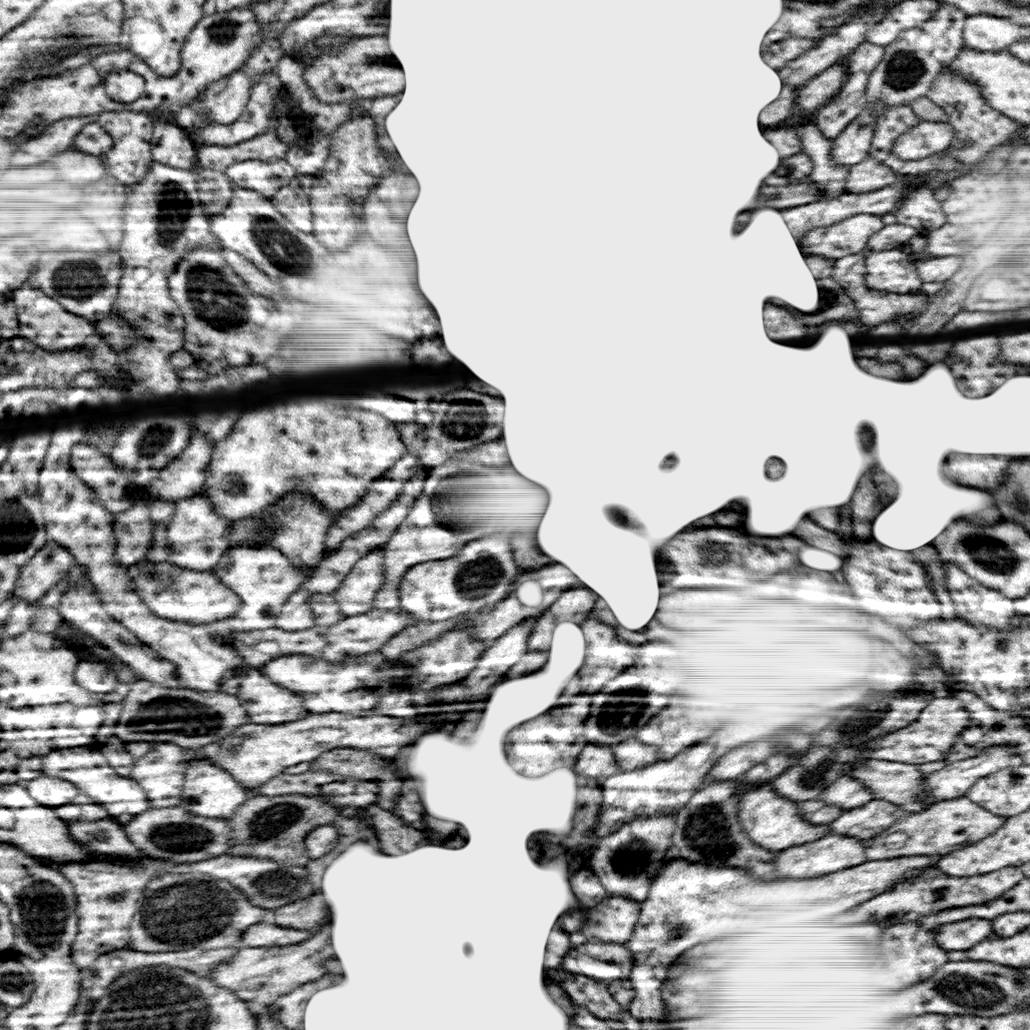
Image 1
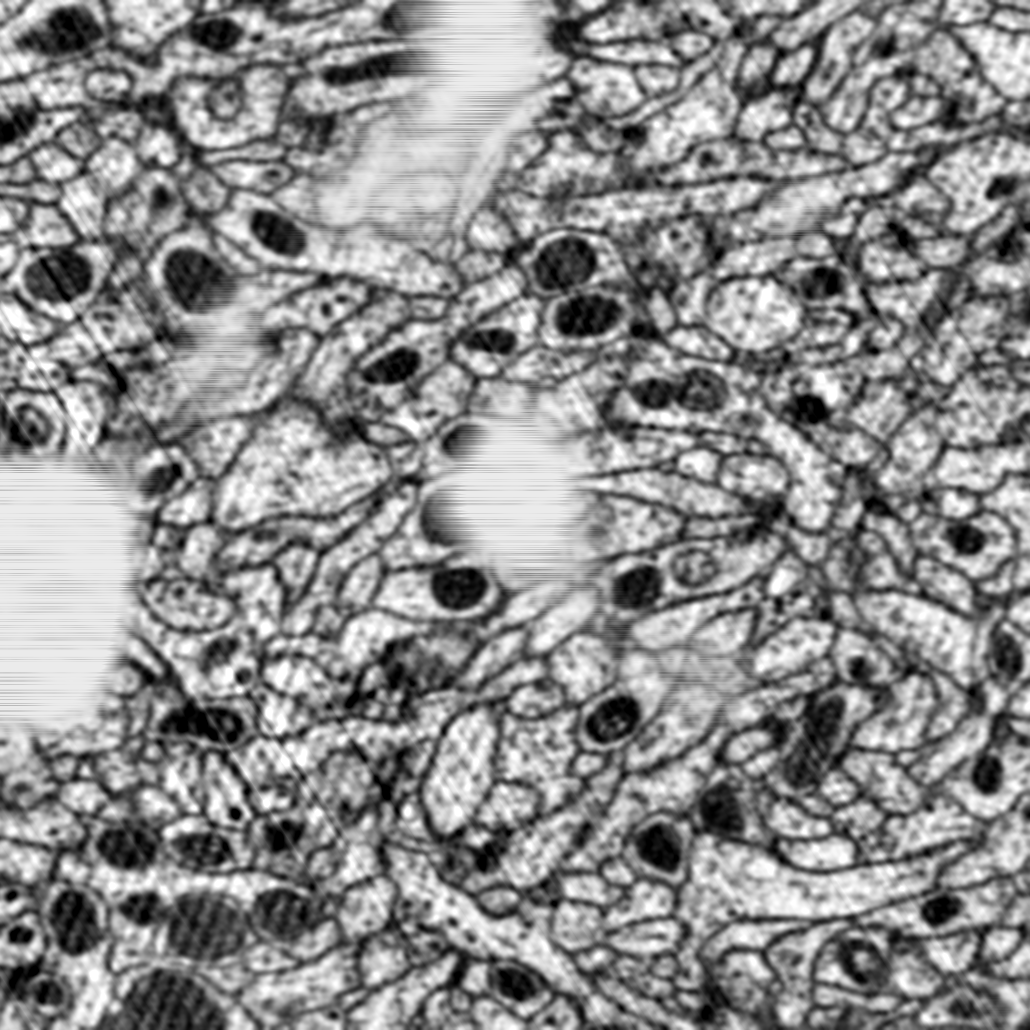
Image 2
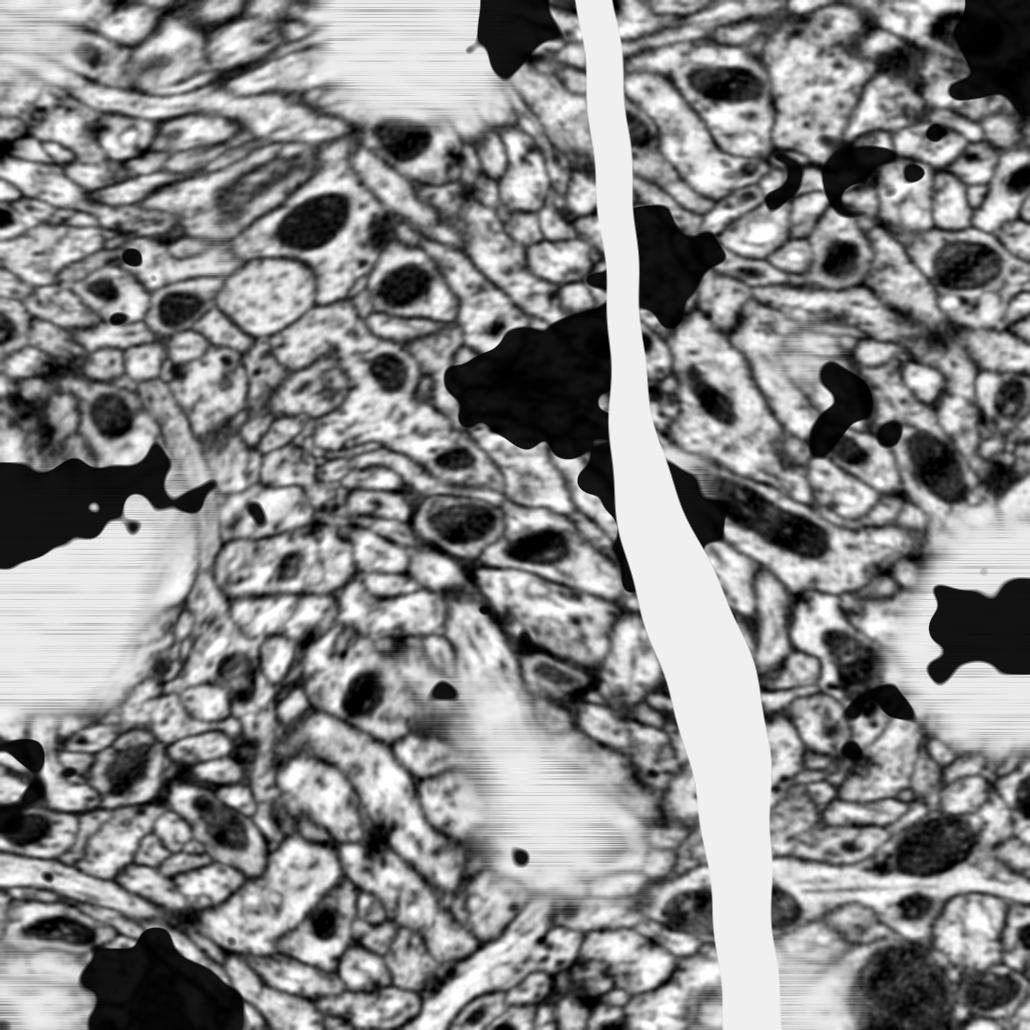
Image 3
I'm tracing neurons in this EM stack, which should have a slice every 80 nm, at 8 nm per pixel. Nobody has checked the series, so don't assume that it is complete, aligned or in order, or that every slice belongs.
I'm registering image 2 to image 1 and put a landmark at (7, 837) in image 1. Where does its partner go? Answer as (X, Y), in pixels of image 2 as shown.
(35, 843)

